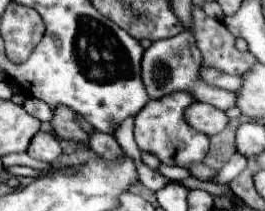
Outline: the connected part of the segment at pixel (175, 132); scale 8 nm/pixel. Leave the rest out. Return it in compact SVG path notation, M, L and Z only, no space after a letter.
M178 90L174 94L166 94L162 98L150 100L138 114L136 114L136 124L134 124L134 136L136 144L142 152L150 152L158 156L158 160L166 166L180 166L180 168L190 168L192 164L198 164L204 160L208 152L208 136L194 130L186 118L184 112L190 104L194 104L196 98L190 92Z

